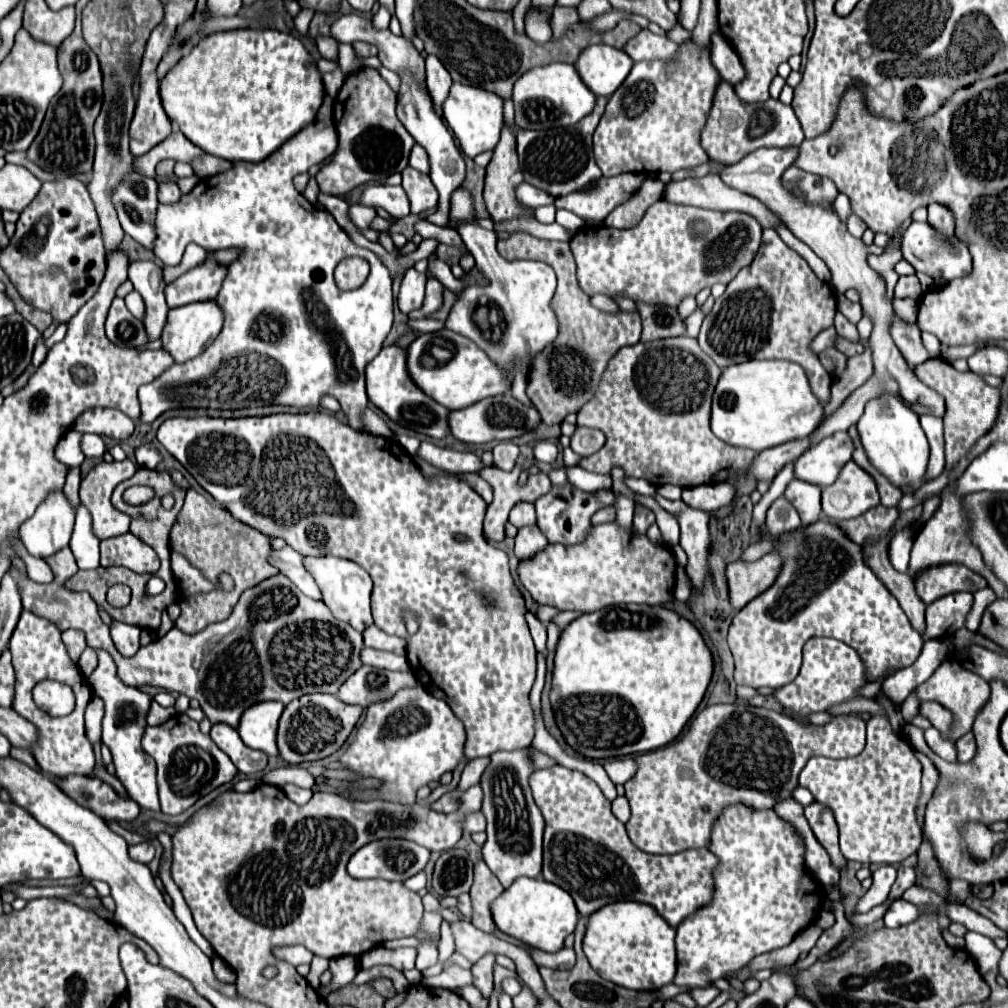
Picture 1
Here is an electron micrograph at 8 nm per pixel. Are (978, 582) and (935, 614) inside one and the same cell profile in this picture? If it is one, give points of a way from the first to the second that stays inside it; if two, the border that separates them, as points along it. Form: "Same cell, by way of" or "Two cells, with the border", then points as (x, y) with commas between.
Two cells, with the border (926, 605), (931, 604), (932, 602), (934, 602), (934, 600), (937, 600), (942, 596), (946, 596), (946, 594), (951, 594), (957, 591), (973, 593)

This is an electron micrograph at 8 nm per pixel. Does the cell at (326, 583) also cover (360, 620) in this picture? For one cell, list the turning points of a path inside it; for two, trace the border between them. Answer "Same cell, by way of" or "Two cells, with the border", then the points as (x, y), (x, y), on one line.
Same cell, by way of (345, 600)

